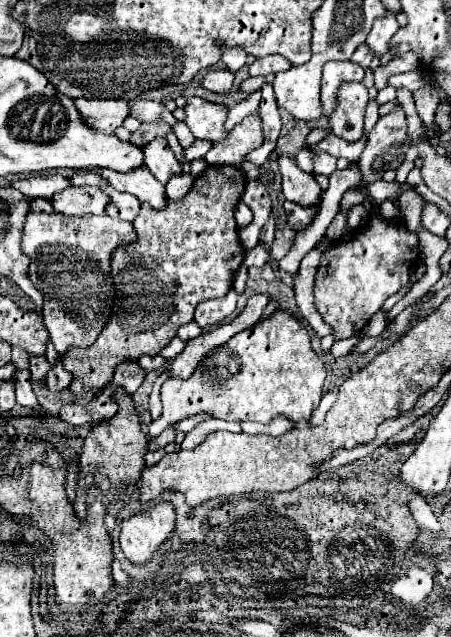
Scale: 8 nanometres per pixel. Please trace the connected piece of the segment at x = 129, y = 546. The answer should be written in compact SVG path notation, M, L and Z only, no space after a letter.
M156 503L150 511L122 521L120 547L128 561L146 565L154 551L172 535L174 523L176 515L170 503Z

